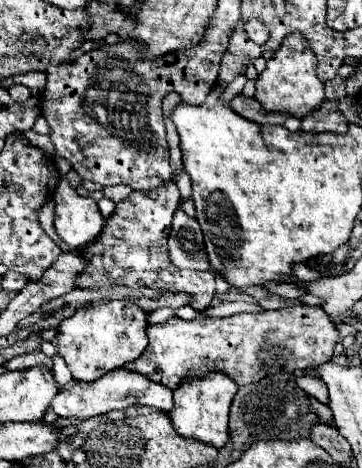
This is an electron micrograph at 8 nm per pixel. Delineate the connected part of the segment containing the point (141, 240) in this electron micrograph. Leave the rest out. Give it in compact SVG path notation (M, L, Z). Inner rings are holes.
M168 180L160 188L152 188L146 192L132 192L124 202L116 204L112 218L106 220L98 240L92 246L84 248L86 260L92 266L86 268L76 280L78 288L90 286L108 286L108 284L126 284L132 288L150 286L156 290L170 292L188 292L194 296L190 306L204 310L210 306L214 298L214 274L212 272L194 272L194 270L178 270L170 264L166 252L166 238L170 232L172 216L178 208L180 192L174 180ZM98 266L98 268L96 268Z

